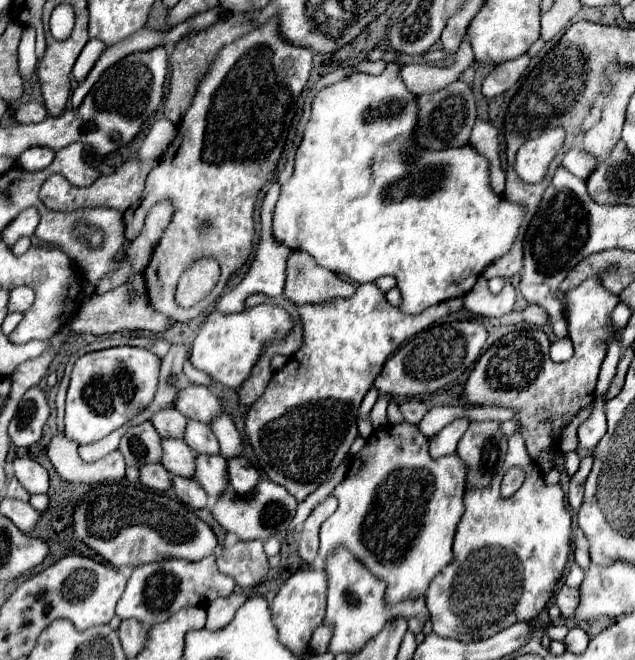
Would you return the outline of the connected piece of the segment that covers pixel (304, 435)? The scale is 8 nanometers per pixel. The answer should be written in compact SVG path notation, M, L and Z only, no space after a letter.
M360 284L352 298L332 300L332 304L304 304L300 318L304 324L304 346L290 358L290 362L274 372L264 396L252 404L246 418L246 434L258 458L260 470L276 484L284 486L298 502L312 494L326 482L336 466L348 456L352 442L358 436L358 408L364 394L372 388L374 378L380 374L386 358L396 352L410 336L430 328L436 320L450 314L448 304L436 304L420 314L404 314L392 306L384 292L374 284Z

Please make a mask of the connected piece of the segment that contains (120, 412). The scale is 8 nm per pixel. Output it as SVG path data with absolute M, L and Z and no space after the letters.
M118 346L84 354L76 360L66 396L66 438L92 444L130 422L152 402L158 386L160 358L146 348Z

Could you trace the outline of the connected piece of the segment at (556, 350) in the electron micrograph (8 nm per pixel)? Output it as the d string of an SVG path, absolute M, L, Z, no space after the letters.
M570 338L554 340L554 342L550 344L550 358L556 360L556 362L568 360L572 354L574 354L574 350L572 350L572 340L570 340Z

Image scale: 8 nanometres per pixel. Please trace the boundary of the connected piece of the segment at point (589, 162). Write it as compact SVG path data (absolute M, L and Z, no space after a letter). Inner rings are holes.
M570 150L562 161L562 166L582 179L587 179L596 168L595 158L583 151Z

